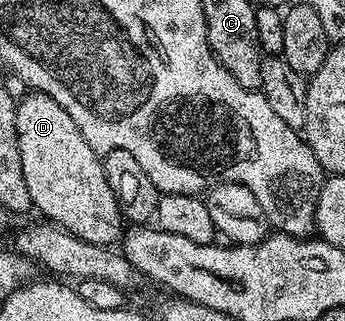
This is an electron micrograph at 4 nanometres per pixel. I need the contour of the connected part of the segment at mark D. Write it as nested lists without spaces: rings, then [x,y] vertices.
[[[28,92],[25,93],[25,98],[22,97],[16,103],[16,131],[18,132],[18,152],[22,156],[22,176],[26,176],[26,188],[30,192],[30,200],[32,201],[33,207],[38,211],[41,210],[42,213],[45,214],[47,221],[49,223],[55,224],[60,227],[62,230],[68,231],[68,233],[74,235],[75,238],[81,238],[82,240],[86,240],[90,244],[98,244],[99,246],[107,246],[111,247],[113,244],[119,243],[122,238],[122,231],[125,229],[126,226],[126,219],[123,214],[120,212],[120,205],[118,204],[118,200],[114,196],[114,192],[110,188],[110,184],[106,180],[106,172],[104,171],[104,164],[101,158],[101,155],[96,154],[94,152],[94,148],[90,148],[90,144],[86,144],[86,136],[82,136],[82,132],[78,132],[78,124],[74,124],[74,120],[70,120],[70,112],[66,112],[66,108],[62,108],[62,104],[58,104],[58,100],[54,100],[48,94],[41,94],[39,92]]]

